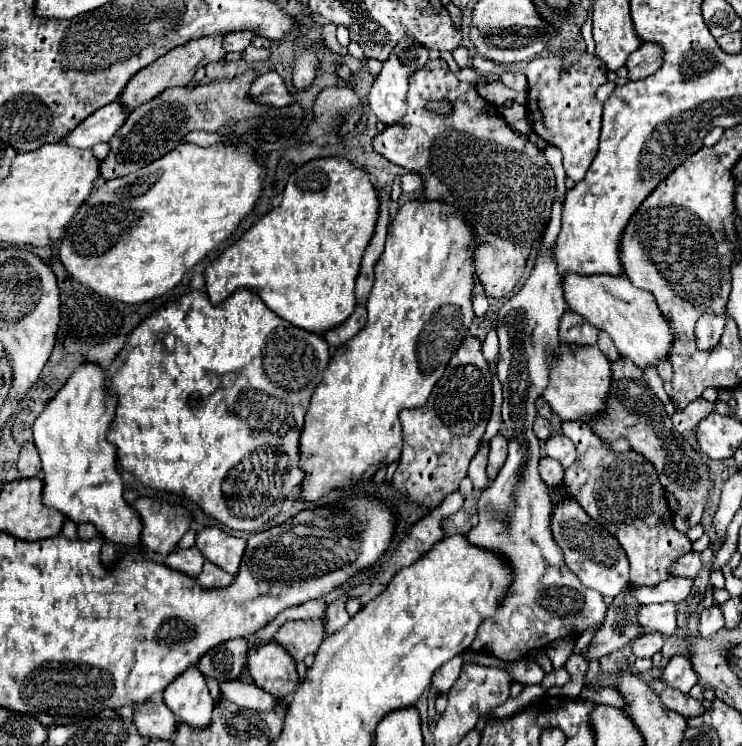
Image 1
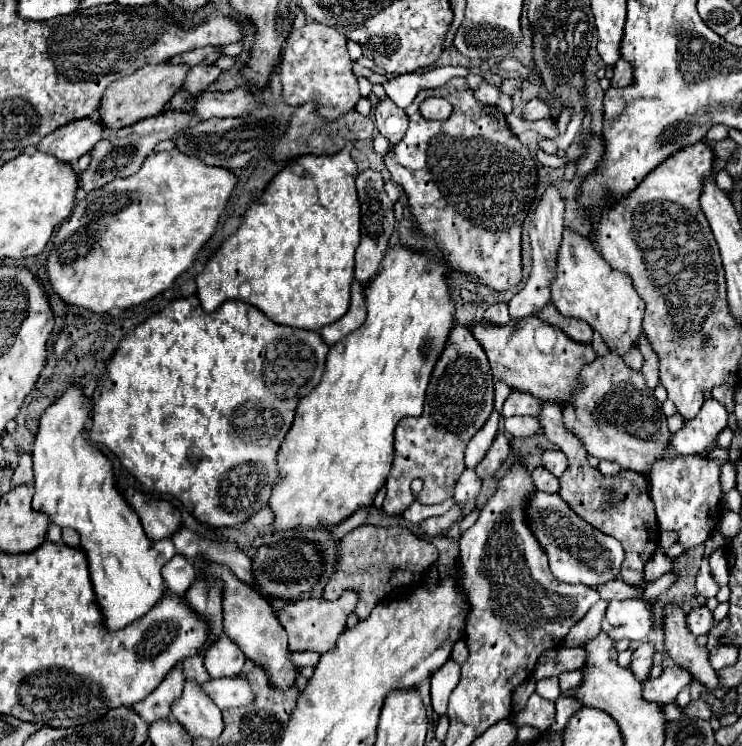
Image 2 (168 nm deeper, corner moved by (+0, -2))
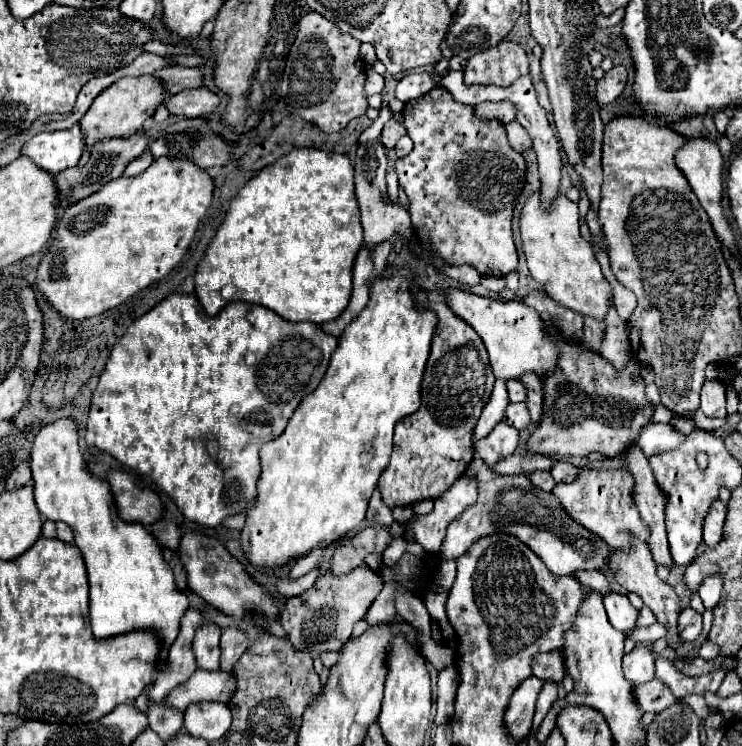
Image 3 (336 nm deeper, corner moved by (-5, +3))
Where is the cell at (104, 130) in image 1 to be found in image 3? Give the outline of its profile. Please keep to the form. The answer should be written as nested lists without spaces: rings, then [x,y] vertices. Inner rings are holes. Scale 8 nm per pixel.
[[[80,124],[68,130],[48,130],[36,134],[22,148],[22,154],[32,158],[44,170],[58,174],[70,166],[76,166],[86,148],[84,132]]]

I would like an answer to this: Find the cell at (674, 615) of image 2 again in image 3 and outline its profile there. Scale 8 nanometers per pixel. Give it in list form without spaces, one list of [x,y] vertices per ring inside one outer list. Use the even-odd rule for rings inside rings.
[[[634,540],[632,548],[628,552],[614,552],[612,554],[612,558],[610,558],[610,570],[614,572],[616,582],[622,588],[626,588],[626,590],[636,592],[644,600],[644,604],[654,612],[656,620],[668,630],[668,634],[666,634],[668,646],[672,650],[678,650],[680,646],[684,646],[684,642],[682,642],[682,638],[678,634],[678,616],[680,616],[680,610],[682,610],[680,608],[680,598],[678,598],[678,594],[674,592],[674,588],[668,582],[664,582],[664,580],[658,578],[658,574],[656,574],[656,562],[654,562],[654,558],[650,554],[650,548],[646,544],[642,544],[642,540]]]

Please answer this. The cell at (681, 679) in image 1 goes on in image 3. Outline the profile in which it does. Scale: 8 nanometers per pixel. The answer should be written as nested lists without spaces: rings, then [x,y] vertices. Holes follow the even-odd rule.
[[[654,678],[646,684],[638,684],[634,690],[636,702],[644,712],[662,712],[664,708],[672,706],[676,702],[676,696],[668,686],[664,686],[662,680]]]

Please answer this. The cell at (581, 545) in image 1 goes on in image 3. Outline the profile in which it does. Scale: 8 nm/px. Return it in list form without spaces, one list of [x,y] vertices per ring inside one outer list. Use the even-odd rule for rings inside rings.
[[[474,454],[470,468],[476,472],[478,478],[478,500],[474,506],[470,506],[470,510],[462,512],[448,526],[444,546],[440,548],[446,558],[460,558],[470,542],[474,542],[474,538],[482,538],[486,534],[502,530],[526,542],[530,550],[534,550],[534,554],[542,558],[542,562],[554,576],[574,576],[580,570],[606,568],[612,556],[610,546],[602,538],[580,526],[566,510],[562,510],[564,506],[552,492],[536,488],[524,474],[494,474],[478,454]]]

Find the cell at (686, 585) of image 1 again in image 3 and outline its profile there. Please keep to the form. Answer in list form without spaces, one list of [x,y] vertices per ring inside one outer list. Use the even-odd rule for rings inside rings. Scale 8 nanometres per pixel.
[[[582,572],[582,574],[578,574],[578,580],[586,590],[594,590],[594,592],[598,592],[602,596],[606,596],[612,590],[602,572]]]

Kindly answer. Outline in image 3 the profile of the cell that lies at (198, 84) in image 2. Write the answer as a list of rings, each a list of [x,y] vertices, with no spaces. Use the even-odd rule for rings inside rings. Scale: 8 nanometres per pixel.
[[[168,66],[156,76],[164,82],[170,94],[178,94],[186,88],[200,88],[204,84],[204,74],[200,68],[184,68],[184,66]]]

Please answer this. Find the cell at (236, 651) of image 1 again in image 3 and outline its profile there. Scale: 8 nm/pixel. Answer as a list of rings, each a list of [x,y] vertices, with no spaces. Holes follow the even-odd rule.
[[[224,628],[222,640],[220,640],[220,650],[222,650],[220,670],[232,672],[234,664],[240,660],[240,656],[246,652],[246,648],[248,648],[248,640],[246,640],[246,634],[242,630]]]

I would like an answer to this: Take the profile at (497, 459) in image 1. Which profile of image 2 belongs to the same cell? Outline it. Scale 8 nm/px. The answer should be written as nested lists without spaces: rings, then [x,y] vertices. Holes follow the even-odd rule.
[[[499,433],[499,435],[493,439],[493,443],[491,443],[489,451],[485,453],[485,457],[483,457],[483,459],[479,461],[479,465],[475,467],[477,475],[479,475],[481,479],[487,477],[487,475],[495,475],[495,473],[499,471],[499,467],[503,465],[503,461],[509,457],[509,453],[511,453],[509,439],[507,439],[503,433]]]

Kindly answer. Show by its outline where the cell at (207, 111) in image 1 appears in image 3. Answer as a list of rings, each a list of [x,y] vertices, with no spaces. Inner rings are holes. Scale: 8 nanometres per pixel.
[[[138,132],[138,134],[132,134],[128,138],[106,138],[106,140],[96,142],[92,152],[90,152],[90,160],[88,160],[86,166],[72,166],[72,168],[66,168],[64,172],[60,172],[56,176],[56,184],[58,184],[58,190],[60,190],[60,200],[78,202],[78,200],[98,192],[110,180],[120,178],[124,168],[134,158],[138,158],[146,150],[148,144],[150,144],[150,136],[146,132]]]

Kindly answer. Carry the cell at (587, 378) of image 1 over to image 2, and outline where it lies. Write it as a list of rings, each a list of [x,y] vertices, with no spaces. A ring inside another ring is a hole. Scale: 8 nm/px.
[[[537,317],[521,319],[521,323],[509,321],[507,325],[493,325],[473,319],[469,327],[489,357],[493,379],[503,381],[513,389],[527,391],[541,401],[555,401],[559,405],[569,401],[577,391],[579,371],[585,363],[593,363],[595,359],[591,345],[577,341],[573,343],[573,339],[569,339],[563,331]]]

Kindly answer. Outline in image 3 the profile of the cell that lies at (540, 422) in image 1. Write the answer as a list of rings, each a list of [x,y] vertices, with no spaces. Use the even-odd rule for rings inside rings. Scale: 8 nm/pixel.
[[[508,404],[506,414],[504,414],[504,422],[514,426],[516,430],[524,430],[530,424],[528,408],[524,404]]]

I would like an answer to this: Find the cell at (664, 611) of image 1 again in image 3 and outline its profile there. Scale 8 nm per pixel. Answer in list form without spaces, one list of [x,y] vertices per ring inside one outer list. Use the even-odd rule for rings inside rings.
[[[610,592],[604,596],[604,606],[608,612],[608,620],[614,628],[626,632],[636,626],[638,620],[638,610],[630,604],[626,594],[620,592]]]

